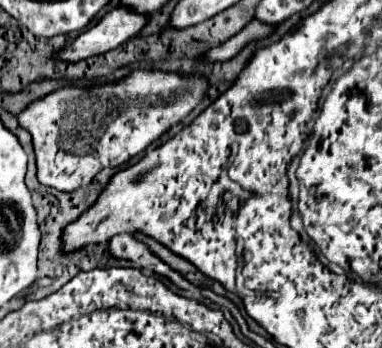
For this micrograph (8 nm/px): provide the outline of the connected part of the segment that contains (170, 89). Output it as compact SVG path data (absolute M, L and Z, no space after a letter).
M133 71L129 77L103 87L67 85L31 103L19 113L17 121L33 137L39 183L59 191L75 191L87 185L103 167L118 167L143 152L171 125L187 117L203 93L205 77Z

